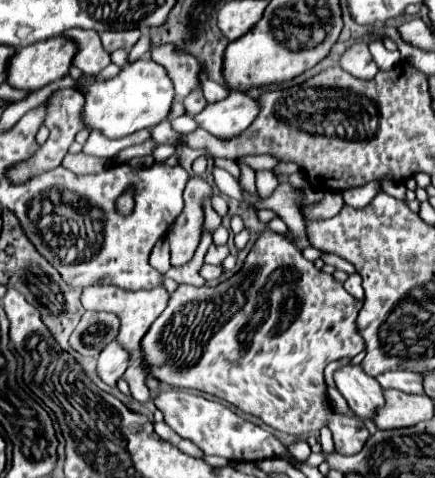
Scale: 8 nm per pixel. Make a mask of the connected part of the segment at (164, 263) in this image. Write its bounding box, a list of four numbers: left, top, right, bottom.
[151,239,169,273]

